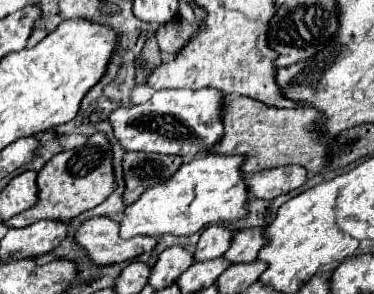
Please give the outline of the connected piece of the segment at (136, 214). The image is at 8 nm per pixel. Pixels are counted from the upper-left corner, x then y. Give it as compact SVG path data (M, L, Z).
M204 155L194 157L184 163L176 175L172 175L166 183L158 183L158 187L146 189L136 203L132 203L122 221L120 235L122 239L130 239L134 235L152 235L162 237L166 233L172 235L192 235L206 225L212 223L234 223L248 215L248 197L250 191L244 181L242 161L246 155Z

